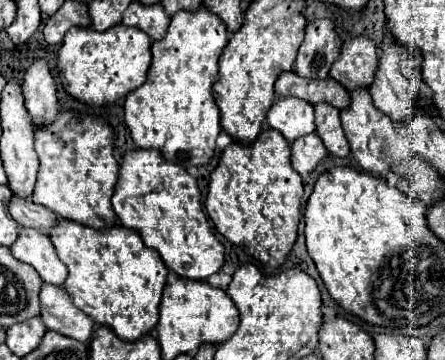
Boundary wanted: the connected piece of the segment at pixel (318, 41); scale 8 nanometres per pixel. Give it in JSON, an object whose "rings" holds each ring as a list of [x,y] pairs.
{"rings":[[[315,20],[305,28],[305,40],[299,46],[295,70],[305,78],[327,78],[329,66],[339,56],[341,38],[331,20]]]}

